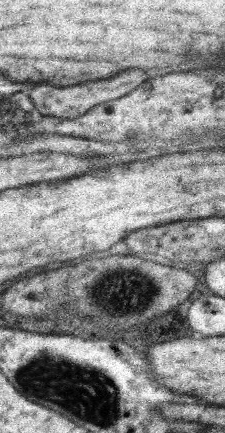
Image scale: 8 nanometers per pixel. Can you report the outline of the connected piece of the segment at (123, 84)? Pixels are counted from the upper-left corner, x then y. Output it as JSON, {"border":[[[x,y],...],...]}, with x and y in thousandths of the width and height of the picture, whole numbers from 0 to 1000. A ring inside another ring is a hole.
{"border":[[[573,159],[573,164],[529,164],[476,182],[431,182],[311,199],[240,199],[209,192],[160,192],[138,203],[133,229],[178,261],[200,268],[284,270],[289,275],[333,275],[413,252],[467,233],[529,229],[564,215],[609,206],[671,169],[636,169],[618,159]]]}

